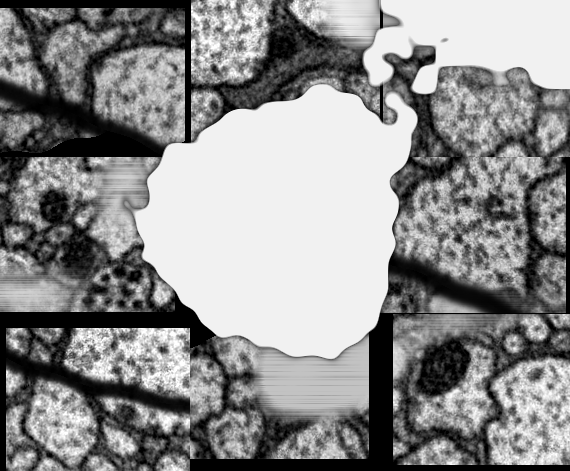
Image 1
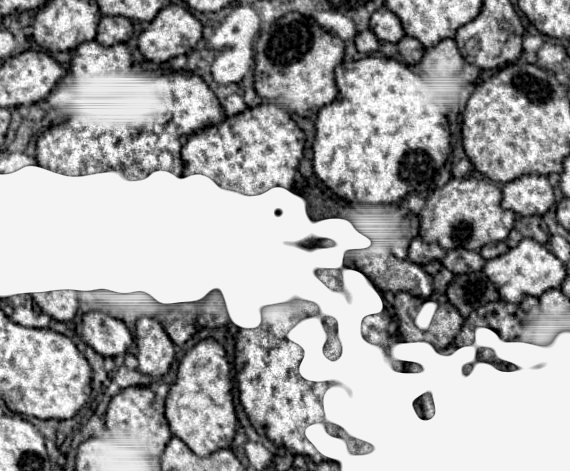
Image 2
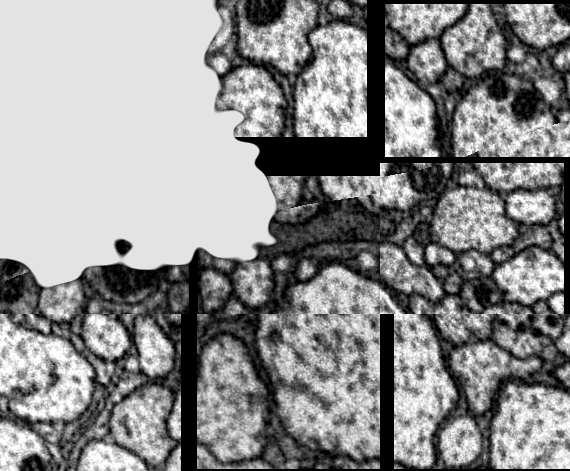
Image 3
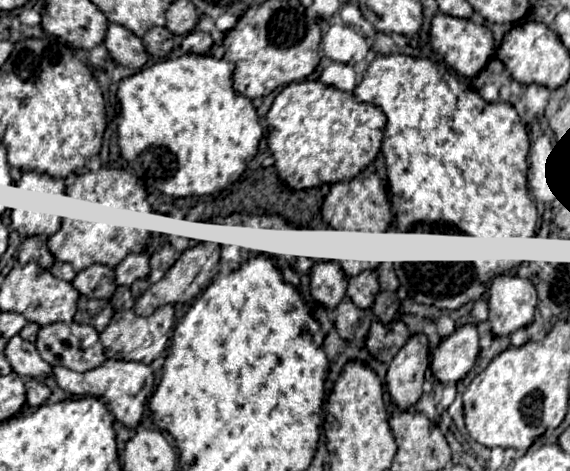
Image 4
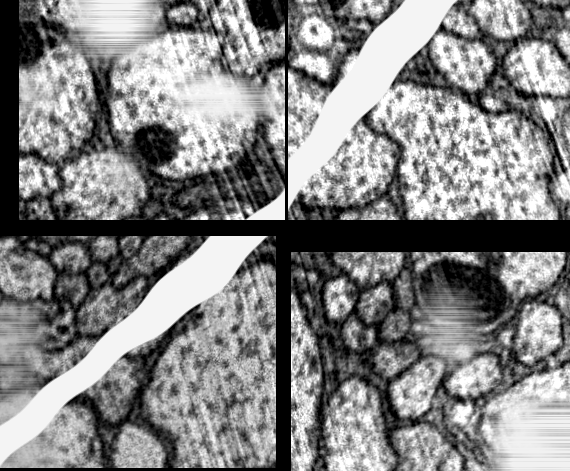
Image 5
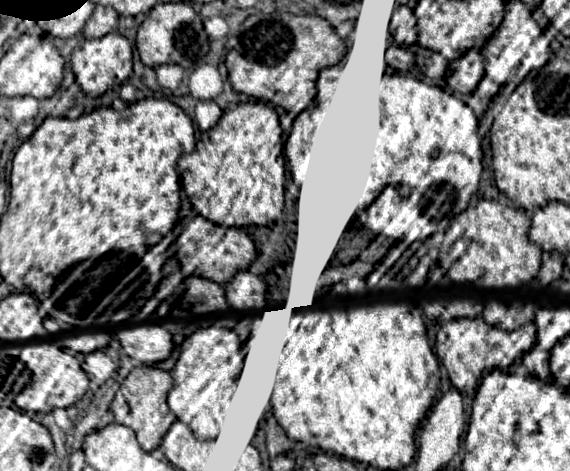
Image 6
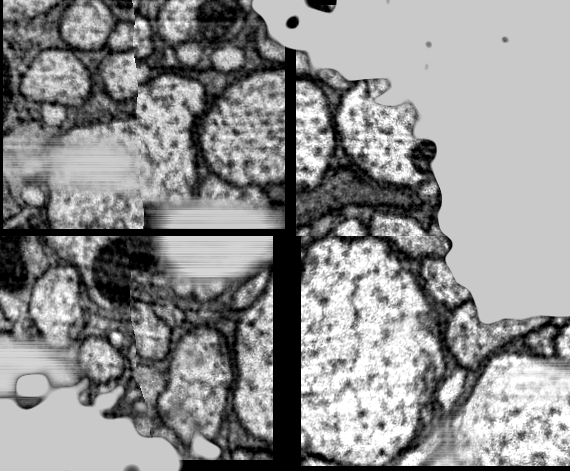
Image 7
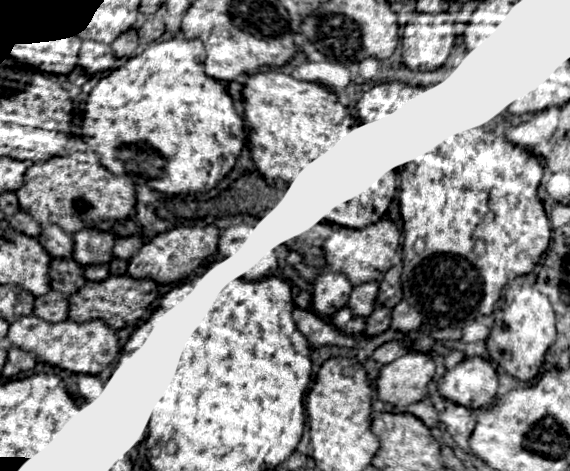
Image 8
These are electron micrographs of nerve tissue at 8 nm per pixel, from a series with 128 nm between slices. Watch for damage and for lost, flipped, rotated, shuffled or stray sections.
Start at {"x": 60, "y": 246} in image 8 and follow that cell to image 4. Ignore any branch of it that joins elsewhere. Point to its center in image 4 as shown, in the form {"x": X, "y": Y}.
{"x": 96, "y": 281}

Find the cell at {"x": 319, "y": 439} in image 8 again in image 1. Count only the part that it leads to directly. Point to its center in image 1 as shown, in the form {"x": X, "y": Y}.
{"x": 61, "y": 419}

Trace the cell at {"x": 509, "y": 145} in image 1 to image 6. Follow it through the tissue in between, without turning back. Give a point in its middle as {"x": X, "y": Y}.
{"x": 557, "y": 229}

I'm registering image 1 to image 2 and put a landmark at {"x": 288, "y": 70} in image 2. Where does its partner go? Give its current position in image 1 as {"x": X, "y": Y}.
{"x": 448, "y": 393}

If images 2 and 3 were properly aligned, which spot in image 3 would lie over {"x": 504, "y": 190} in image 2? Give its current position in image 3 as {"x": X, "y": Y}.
{"x": 504, "y": 199}

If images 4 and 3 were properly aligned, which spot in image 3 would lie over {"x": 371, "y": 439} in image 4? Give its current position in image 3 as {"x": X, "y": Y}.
{"x": 217, "y": 412}

